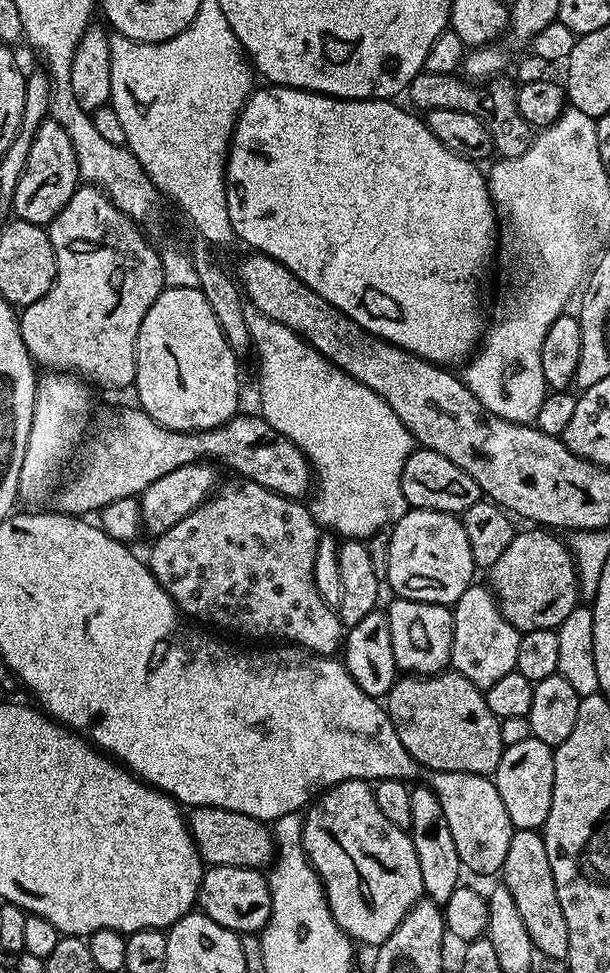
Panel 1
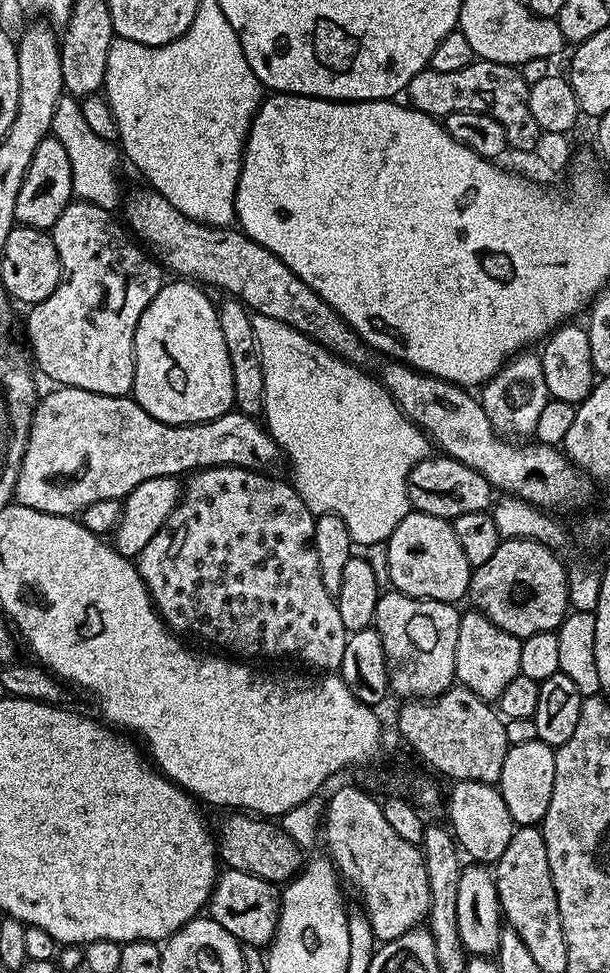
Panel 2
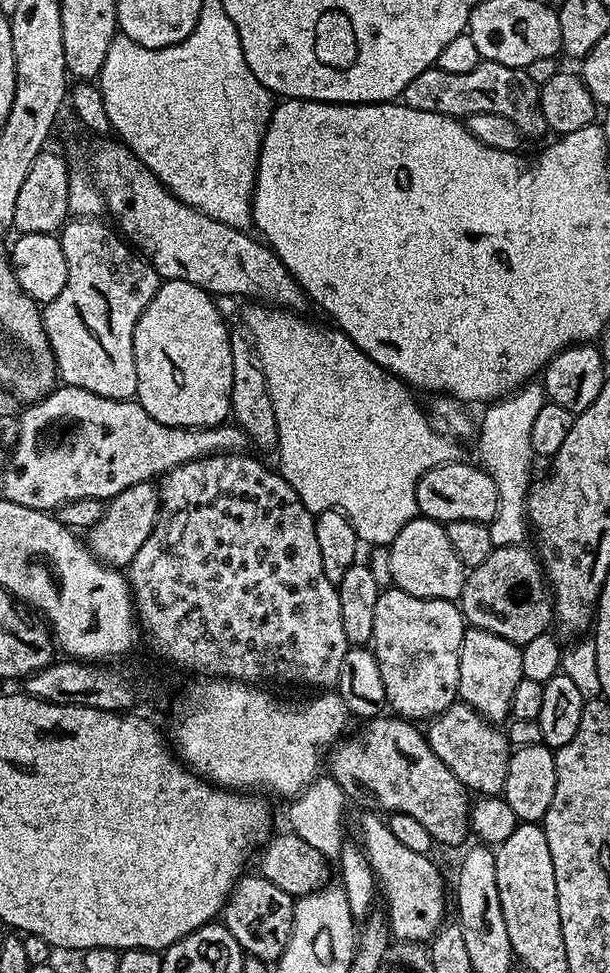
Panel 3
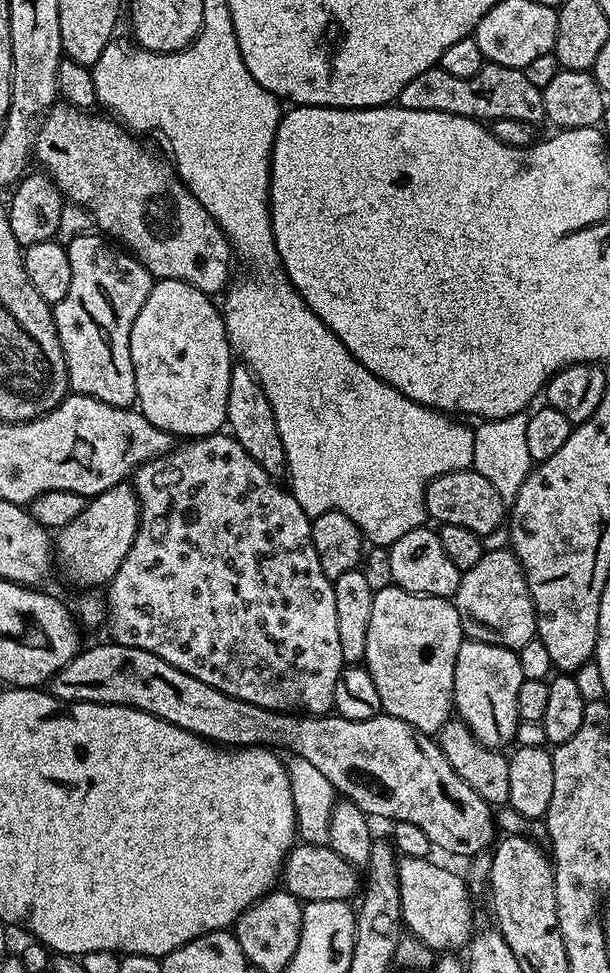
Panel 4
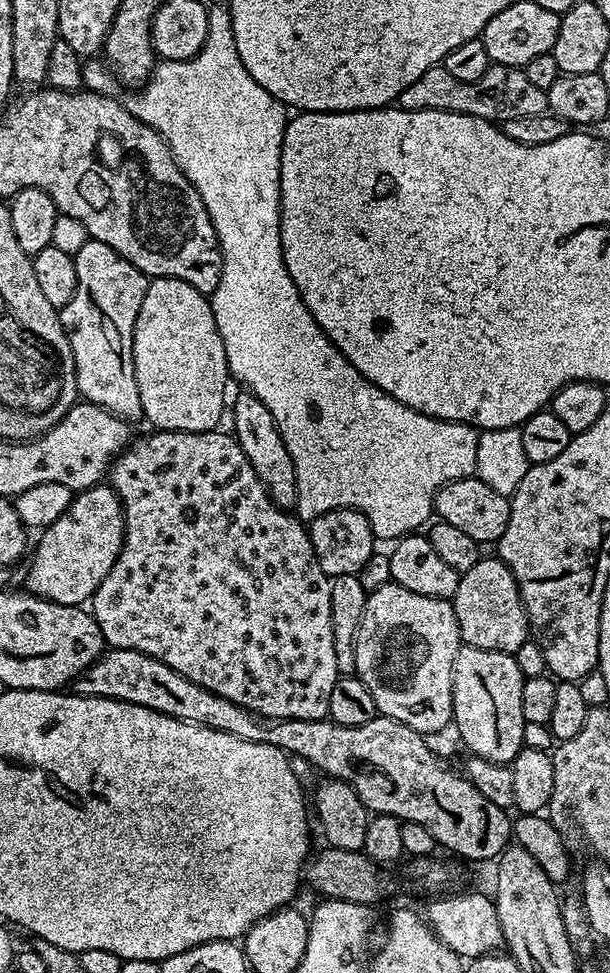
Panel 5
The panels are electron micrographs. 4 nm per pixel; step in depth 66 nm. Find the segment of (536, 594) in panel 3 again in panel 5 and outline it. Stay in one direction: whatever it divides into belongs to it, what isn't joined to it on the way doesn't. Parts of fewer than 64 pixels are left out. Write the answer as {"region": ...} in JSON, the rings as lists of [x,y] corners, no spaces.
{"region":[[[482,558],[470,566],[470,570],[460,573],[458,590],[450,601],[460,639],[469,648],[478,650],[498,650],[499,652],[516,653],[530,638],[528,619],[524,603],[514,582],[514,574],[498,558]]]}

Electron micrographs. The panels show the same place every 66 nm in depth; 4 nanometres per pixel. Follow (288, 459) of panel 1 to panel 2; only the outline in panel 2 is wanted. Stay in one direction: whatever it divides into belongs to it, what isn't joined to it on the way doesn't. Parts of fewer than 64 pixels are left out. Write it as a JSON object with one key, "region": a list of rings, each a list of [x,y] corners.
{"region":[[[81,388],[55,389],[37,403],[32,414],[32,429],[28,435],[26,454],[16,479],[15,503],[30,510],[55,516],[75,517],[86,506],[103,500],[123,501],[139,484],[159,476],[183,477],[201,468],[234,466],[251,472],[267,473],[281,459],[280,447],[267,427],[255,417],[235,410],[204,424],[167,424],[154,418],[131,395],[103,396]]]}

